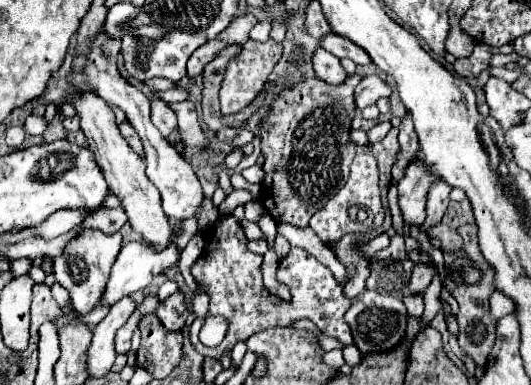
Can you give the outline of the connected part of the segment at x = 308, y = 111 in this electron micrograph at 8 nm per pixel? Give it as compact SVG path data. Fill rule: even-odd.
M352 75L344 81L344 85L328 85L322 79L302 79L298 83L294 83L290 89L282 91L280 99L274 103L272 111L262 119L262 153L266 155L264 161L264 171L266 171L266 179L262 183L262 203L266 207L266 211L282 223L292 223L296 227L304 227L309 225L312 213L316 209L320 209L330 197L334 197L338 193L338 189L342 189L348 181L350 175L350 163L354 159L354 155L358 153L372 153L378 159L380 165L380 190L381 200L385 209L385 219L382 226L375 230L376 235L385 233L392 227L392 217L388 208L388 190L390 187L390 167L396 161L394 155L398 153L398 129L390 129L390 133L380 141L380 145L354 145L348 137L350 133L350 125L338 125L338 121L350 121L350 115L356 113L356 105L354 105L354 87L358 85L360 77Z

